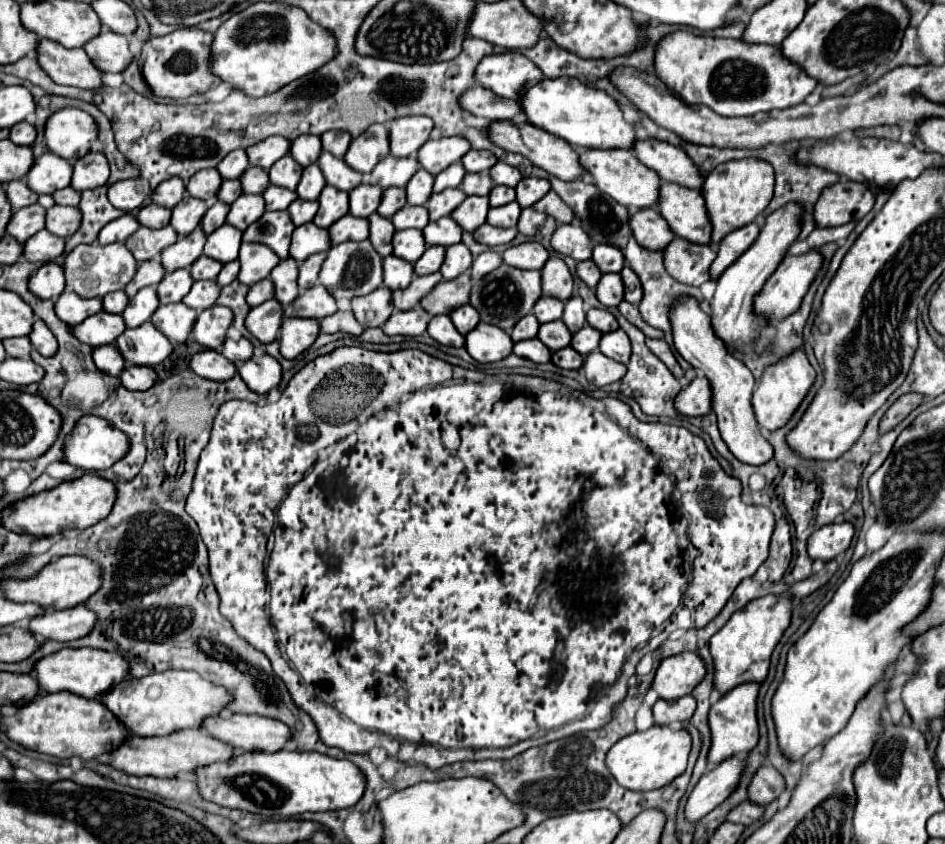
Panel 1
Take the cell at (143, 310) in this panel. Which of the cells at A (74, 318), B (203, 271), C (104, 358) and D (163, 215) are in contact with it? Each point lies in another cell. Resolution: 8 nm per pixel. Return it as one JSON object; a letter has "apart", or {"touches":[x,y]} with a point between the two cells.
{"A":"apart","B":"apart","C":"apart","D":"apart"}

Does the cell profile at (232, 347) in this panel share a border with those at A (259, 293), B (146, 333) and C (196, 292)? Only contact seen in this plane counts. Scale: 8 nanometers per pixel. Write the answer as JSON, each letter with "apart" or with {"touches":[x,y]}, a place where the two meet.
{"A":"apart","B":"apart","C":"apart"}

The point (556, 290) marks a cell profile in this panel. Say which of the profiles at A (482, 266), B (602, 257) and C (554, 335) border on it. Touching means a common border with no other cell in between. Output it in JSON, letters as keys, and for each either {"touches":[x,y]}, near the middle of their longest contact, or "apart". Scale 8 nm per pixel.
{"A":"apart","B":"apart","C":"apart"}

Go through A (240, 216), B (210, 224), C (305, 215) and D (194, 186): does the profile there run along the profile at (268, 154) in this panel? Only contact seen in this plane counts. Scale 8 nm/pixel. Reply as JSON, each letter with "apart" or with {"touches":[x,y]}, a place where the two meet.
{"A":"apart","B":"apart","C":"apart","D":"apart"}

